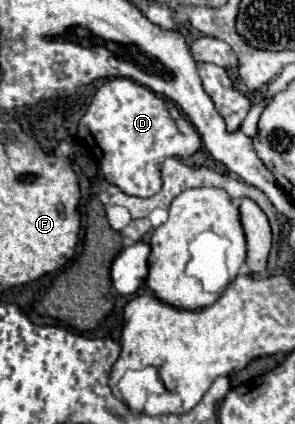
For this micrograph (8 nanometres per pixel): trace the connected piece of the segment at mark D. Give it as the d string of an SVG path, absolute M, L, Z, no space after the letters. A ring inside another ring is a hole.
M112 78L98 88L78 122L78 138L100 162L104 180L118 186L124 194L138 198L159 192L160 170L166 158L188 158L200 148L200 136L194 126L180 112L172 112L166 100L130 78Z

